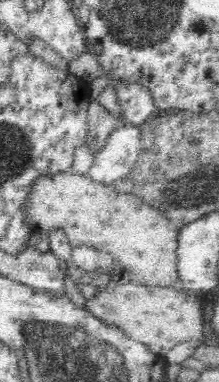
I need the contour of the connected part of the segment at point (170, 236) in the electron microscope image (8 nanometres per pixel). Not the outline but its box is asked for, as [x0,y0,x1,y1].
[30,171,180,286]

